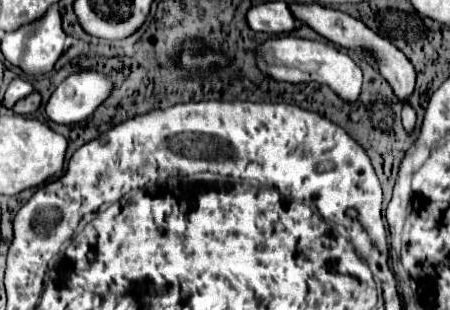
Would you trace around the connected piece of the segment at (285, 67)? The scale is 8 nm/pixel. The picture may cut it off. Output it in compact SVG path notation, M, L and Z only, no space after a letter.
M284 35L280 39L268 39L266 43L258 47L258 67L276 81L326 83L346 103L358 101L360 91L362 91L362 69L354 63L354 59L334 49L332 45L324 45L318 41L298 39L292 35Z

